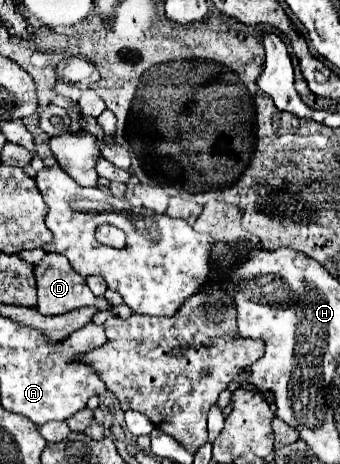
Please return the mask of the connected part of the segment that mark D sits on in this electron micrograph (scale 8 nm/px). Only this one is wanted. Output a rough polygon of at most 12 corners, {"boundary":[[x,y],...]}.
{"boundary":[[60,254],[34,266],[38,312],[58,316],[98,306]]}

